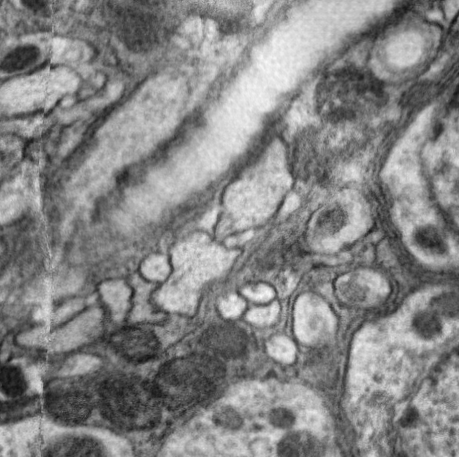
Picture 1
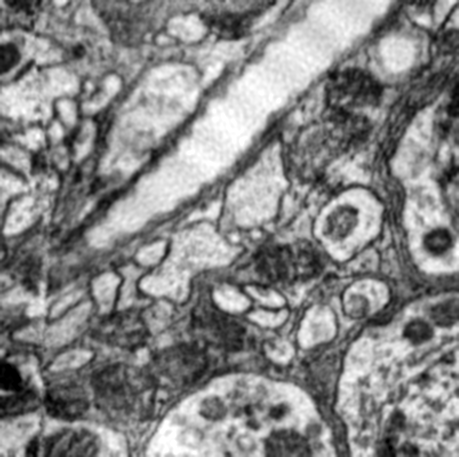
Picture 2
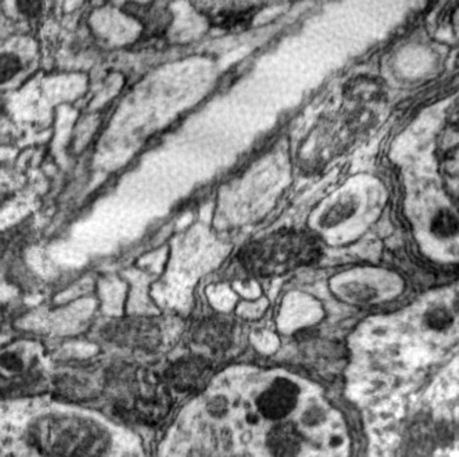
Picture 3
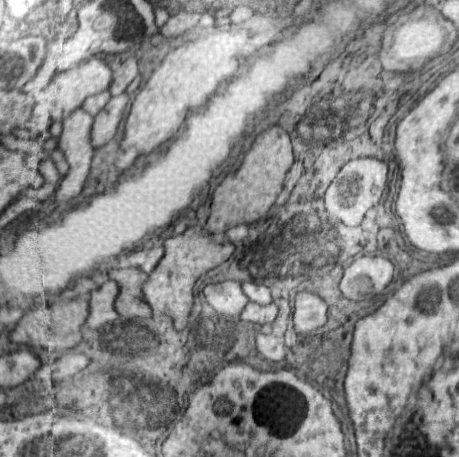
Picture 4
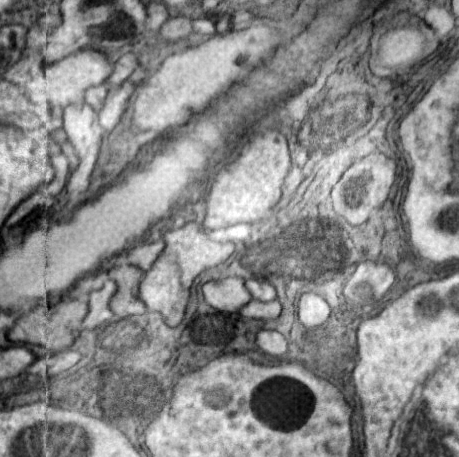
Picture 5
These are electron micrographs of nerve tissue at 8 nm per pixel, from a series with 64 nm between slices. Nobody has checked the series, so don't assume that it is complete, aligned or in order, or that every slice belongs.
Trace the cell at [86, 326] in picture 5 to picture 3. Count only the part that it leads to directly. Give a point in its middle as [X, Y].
[112, 289]

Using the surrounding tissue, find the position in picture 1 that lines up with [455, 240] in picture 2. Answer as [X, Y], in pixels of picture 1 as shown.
[450, 232]

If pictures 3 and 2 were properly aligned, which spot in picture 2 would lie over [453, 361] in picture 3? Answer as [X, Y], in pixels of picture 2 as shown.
[430, 371]

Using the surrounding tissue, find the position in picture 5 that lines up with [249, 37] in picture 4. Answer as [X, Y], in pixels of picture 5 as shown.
[251, 42]

